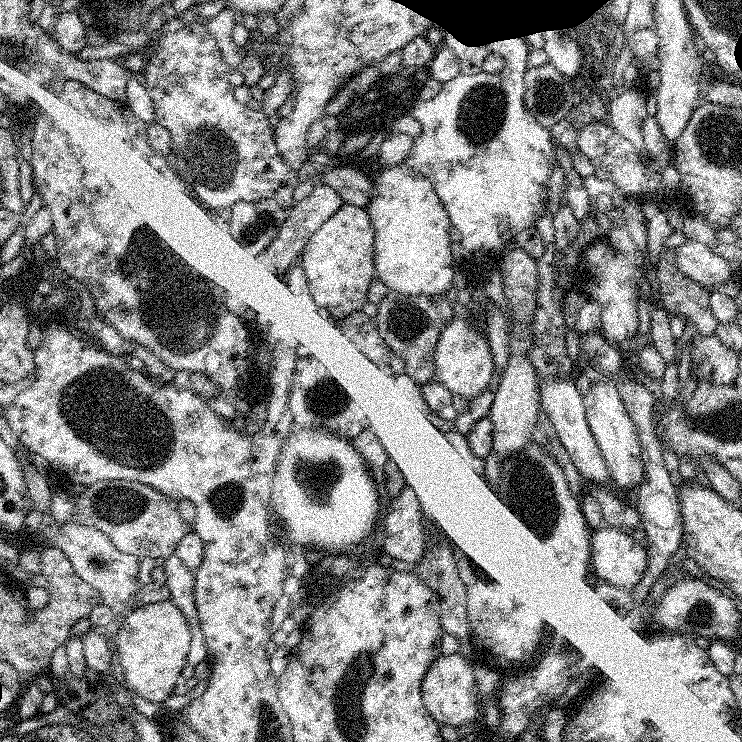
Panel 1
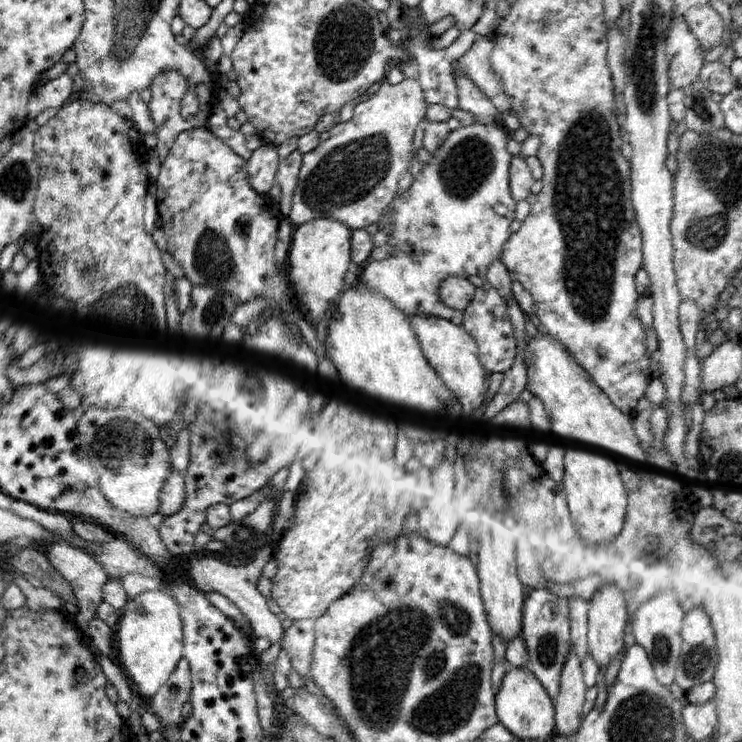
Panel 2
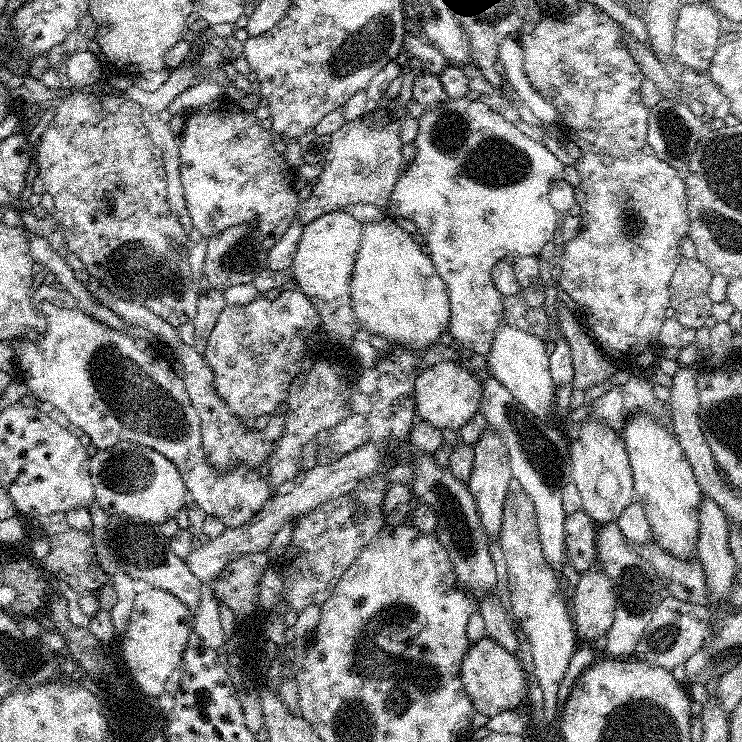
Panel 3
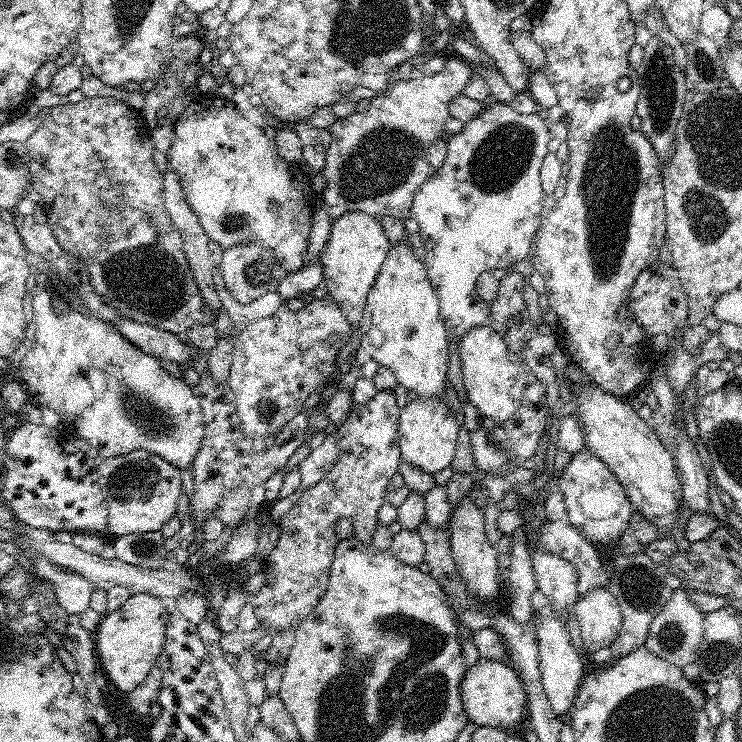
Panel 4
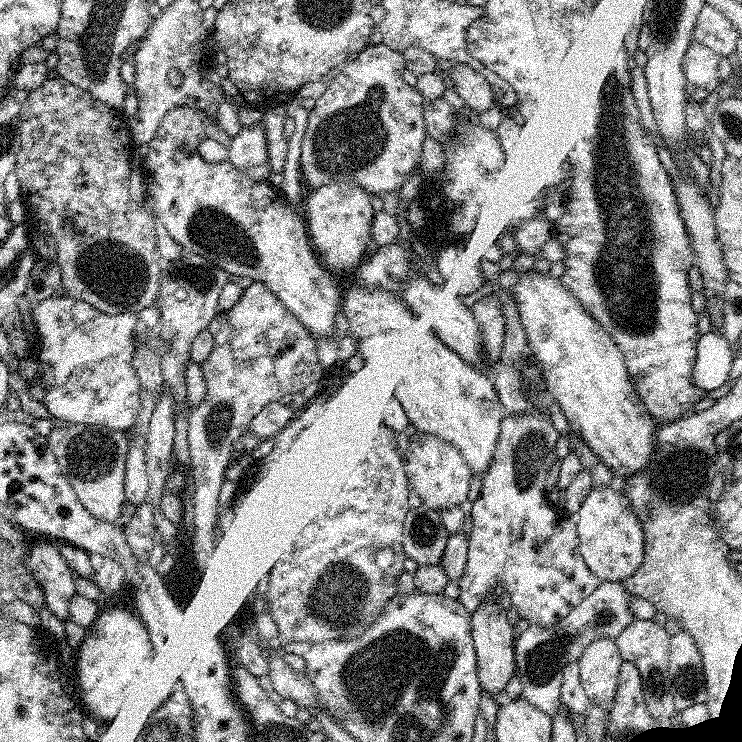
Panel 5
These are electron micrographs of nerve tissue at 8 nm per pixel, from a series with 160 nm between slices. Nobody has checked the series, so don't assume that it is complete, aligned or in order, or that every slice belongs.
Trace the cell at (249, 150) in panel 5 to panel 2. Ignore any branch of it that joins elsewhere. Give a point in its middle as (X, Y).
(263, 163)

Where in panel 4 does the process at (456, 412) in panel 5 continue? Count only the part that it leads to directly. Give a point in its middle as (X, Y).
(402, 302)

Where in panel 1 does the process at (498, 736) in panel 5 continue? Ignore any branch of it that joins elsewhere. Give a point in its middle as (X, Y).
(451, 693)

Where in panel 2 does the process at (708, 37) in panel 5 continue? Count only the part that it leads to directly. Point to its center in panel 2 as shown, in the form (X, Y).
(707, 26)

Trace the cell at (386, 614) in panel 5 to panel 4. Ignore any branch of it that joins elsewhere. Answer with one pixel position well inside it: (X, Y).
(374, 674)

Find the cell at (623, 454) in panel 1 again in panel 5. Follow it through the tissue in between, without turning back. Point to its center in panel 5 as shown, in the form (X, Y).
(610, 537)

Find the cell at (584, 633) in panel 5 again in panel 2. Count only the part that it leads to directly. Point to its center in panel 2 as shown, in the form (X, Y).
(547, 631)

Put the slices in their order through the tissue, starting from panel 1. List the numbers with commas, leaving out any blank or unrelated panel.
1, 3, 4, 2, 5

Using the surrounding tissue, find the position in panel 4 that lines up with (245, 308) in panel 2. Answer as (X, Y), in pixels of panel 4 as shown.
(283, 282)

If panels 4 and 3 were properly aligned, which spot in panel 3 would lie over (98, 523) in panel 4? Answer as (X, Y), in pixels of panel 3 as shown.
(93, 512)

